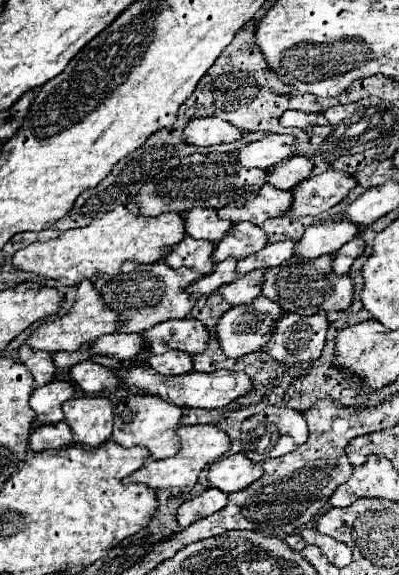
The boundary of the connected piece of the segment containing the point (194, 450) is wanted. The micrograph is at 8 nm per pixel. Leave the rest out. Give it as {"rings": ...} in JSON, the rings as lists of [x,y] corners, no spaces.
{"rings":[[[187,425],[187,427],[179,427],[177,435],[181,437],[181,451],[175,457],[151,461],[151,463],[143,465],[139,471],[135,471],[133,475],[129,475],[127,479],[123,479],[123,483],[145,483],[151,489],[193,487],[197,483],[199,473],[207,465],[211,465],[219,457],[223,457],[229,451],[229,447],[231,447],[229,435],[225,431],[221,431],[221,429],[217,429],[215,425]]]}

